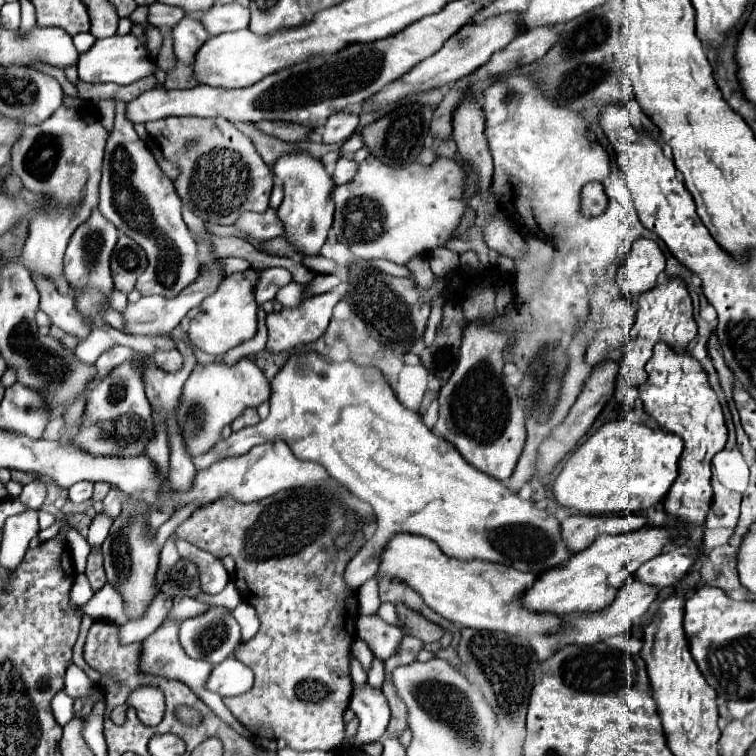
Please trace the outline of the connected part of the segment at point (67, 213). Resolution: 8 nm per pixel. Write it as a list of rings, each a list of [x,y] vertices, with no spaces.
[[[64,95],[64,101],[58,107],[58,111],[52,117],[48,117],[46,121],[42,121],[40,125],[24,127],[22,139],[18,141],[18,145],[14,145],[12,163],[10,163],[12,171],[22,179],[24,187],[28,187],[30,191],[46,193],[62,209],[60,213],[50,213],[50,215],[36,213],[36,217],[32,217],[32,221],[30,221],[30,237],[22,251],[22,265],[32,275],[46,277],[54,283],[58,283],[62,279],[62,259],[64,259],[68,241],[70,241],[72,233],[76,231],[76,227],[82,225],[90,217],[90,213],[98,207],[98,183],[100,183],[100,175],[102,175],[102,157],[104,157],[106,141],[108,141],[108,131],[102,127],[94,105],[80,97]]]

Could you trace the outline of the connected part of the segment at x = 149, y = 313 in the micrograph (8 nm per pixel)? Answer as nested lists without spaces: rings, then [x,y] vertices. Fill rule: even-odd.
[[[206,263],[206,267],[210,267],[210,273],[200,273],[198,281],[194,281],[194,285],[188,285],[174,299],[166,299],[166,297],[154,295],[154,297],[140,297],[136,303],[128,303],[124,313],[122,313],[126,335],[148,335],[148,337],[170,335],[170,331],[186,317],[186,313],[192,307],[198,307],[210,293],[214,293],[214,289],[218,289],[220,281],[224,279],[224,271],[222,271],[220,263]]]

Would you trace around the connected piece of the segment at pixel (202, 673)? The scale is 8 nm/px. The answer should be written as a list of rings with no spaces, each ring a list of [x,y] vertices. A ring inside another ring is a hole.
[[[170,621],[166,625],[162,625],[158,631],[154,631],[144,643],[142,643],[142,651],[140,651],[140,673],[144,675],[158,675],[158,677],[166,677],[166,679],[176,679],[176,681],[182,681],[186,683],[222,721],[226,721],[226,725],[230,725],[234,731],[240,731],[244,737],[252,739],[252,733],[234,719],[234,715],[230,713],[230,709],[224,705],[222,697],[216,695],[216,693],[210,693],[208,689],[204,689],[204,683],[206,683],[206,677],[210,675],[210,669],[212,665],[206,663],[206,661],[194,661],[190,659],[184,649],[178,645],[178,625],[180,621]]]

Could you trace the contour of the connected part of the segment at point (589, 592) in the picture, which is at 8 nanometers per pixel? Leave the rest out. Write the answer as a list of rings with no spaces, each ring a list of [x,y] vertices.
[[[646,529],[638,533],[622,533],[622,537],[598,537],[594,545],[586,547],[582,553],[574,553],[570,561],[544,571],[538,575],[536,583],[520,597],[522,605],[532,613],[554,613],[570,615],[576,611],[598,611],[614,601],[618,589],[632,579],[634,569],[646,563],[650,557],[656,557],[662,547],[670,541],[670,535],[664,529]]]

